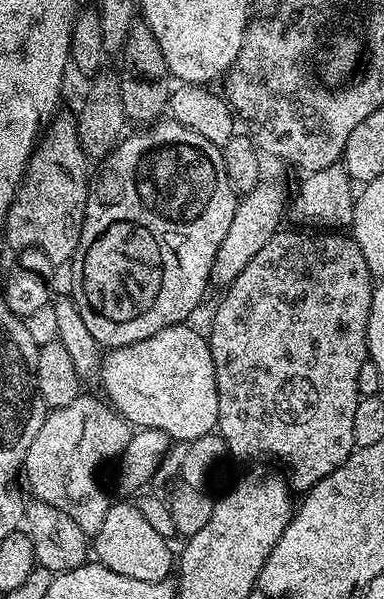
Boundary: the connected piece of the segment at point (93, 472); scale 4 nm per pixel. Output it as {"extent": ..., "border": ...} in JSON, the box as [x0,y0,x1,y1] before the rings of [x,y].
{"extent":[22,396,133,536],"border":[[[81,396],[73,400],[73,404],[51,410],[41,424],[41,432],[37,432],[33,444],[29,444],[29,452],[23,461],[22,473],[27,474],[27,482],[36,499],[45,504],[53,504],[53,508],[61,508],[89,536],[94,536],[105,521],[105,512],[109,499],[105,491],[99,487],[99,465],[102,462],[115,460],[128,444],[133,433],[133,427],[122,414],[116,412],[104,401]]]}

